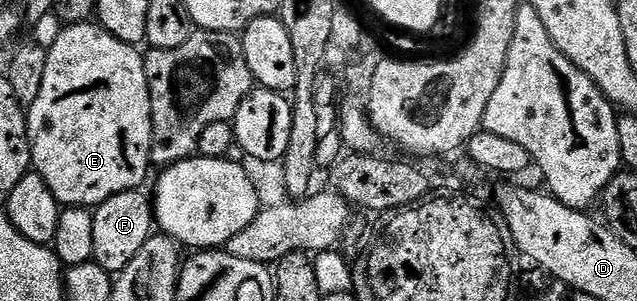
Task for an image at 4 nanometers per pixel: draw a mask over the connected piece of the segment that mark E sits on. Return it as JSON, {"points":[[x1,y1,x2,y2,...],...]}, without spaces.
{"points":[[99,23,68,24,61,29,63,30,56,35,55,42,47,49,45,80,41,83,41,95,37,95,37,99,33,99,33,103,25,113,27,138,31,148,31,164,34,172,39,173,41,179,45,179,49,191,53,191,60,206,94,207,105,203,105,199,109,199,113,195,130,189,139,189,142,181,147,177,147,172,152,172,153,169,151,164,151,100,149,99,149,83,143,66,144,54,136,46,115,38]]}

